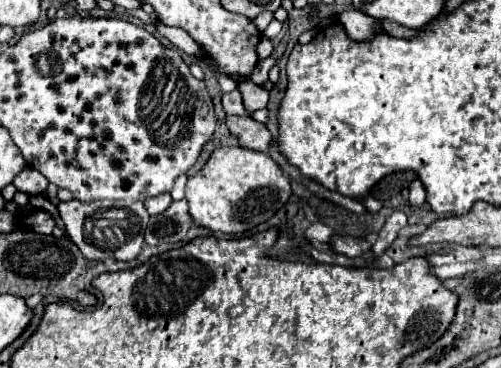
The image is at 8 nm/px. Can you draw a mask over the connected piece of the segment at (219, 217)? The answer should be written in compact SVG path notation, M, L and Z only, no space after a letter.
M242 146L216 148L204 168L186 184L186 200L194 222L226 234L240 234L270 220L288 202L290 194L290 178L282 168L268 154Z

